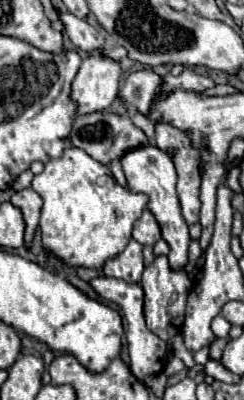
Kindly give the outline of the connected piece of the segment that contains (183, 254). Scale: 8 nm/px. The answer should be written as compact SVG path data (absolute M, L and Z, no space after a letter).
M149 144L149 146L141 146L141 148L127 152L121 158L121 164L123 164L123 172L125 172L127 182L129 182L129 190L131 192L143 192L149 196L149 210L157 218L163 240L171 248L171 252L167 256L171 268L183 270L189 264L189 242L191 242L191 238L189 238L189 228L187 228L187 222L183 220L181 204L179 204L179 198L175 192L177 172L175 172L171 158L165 152L161 152L157 146Z

